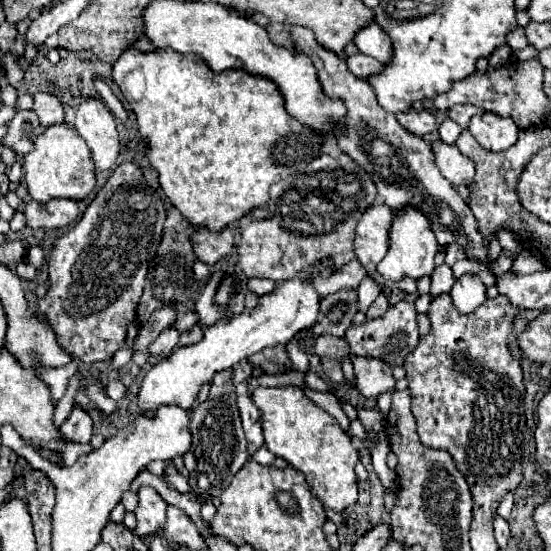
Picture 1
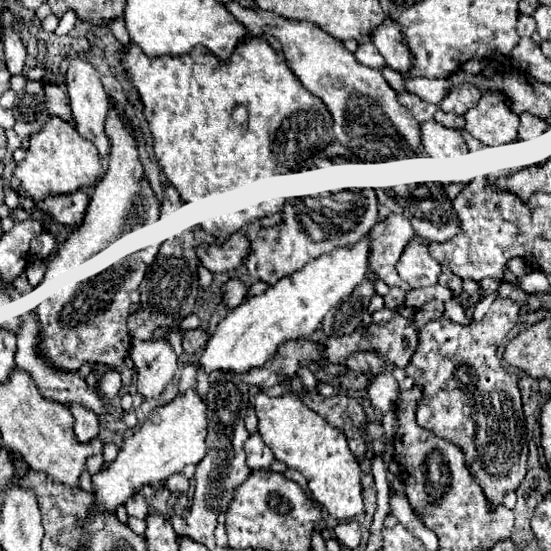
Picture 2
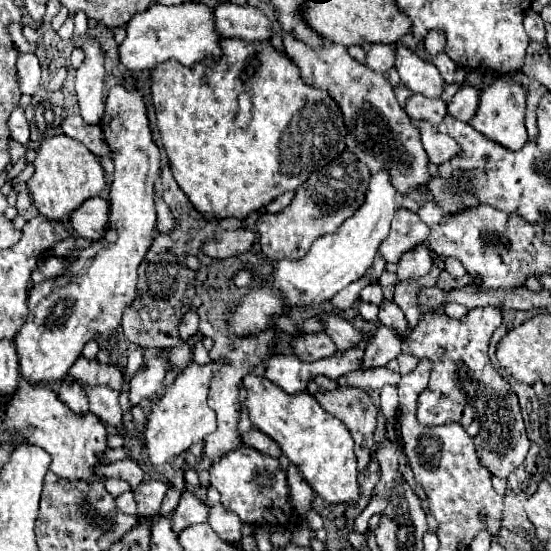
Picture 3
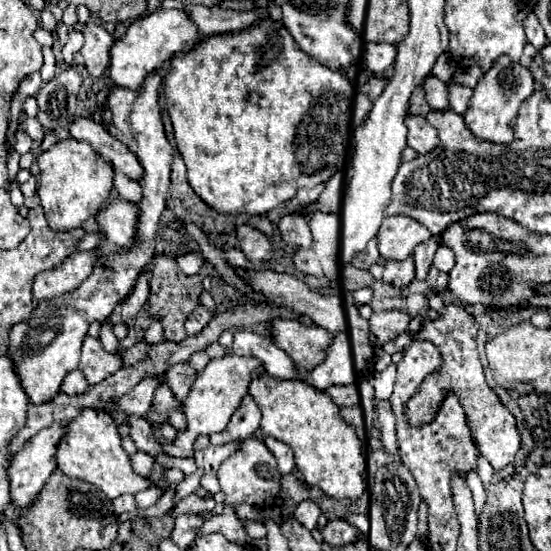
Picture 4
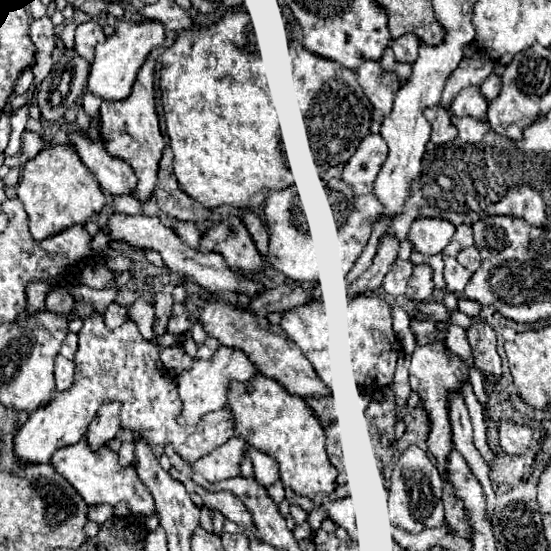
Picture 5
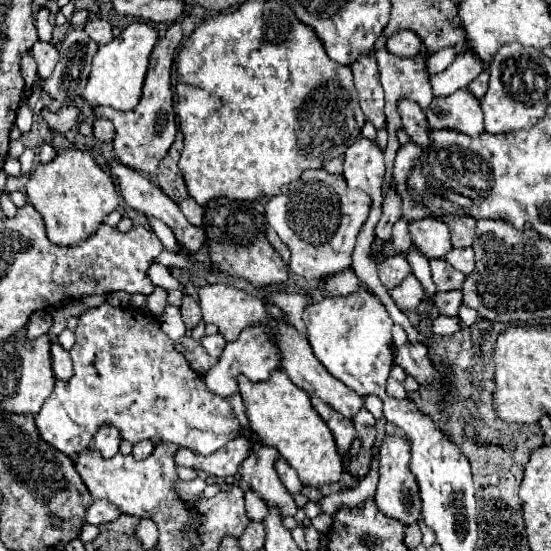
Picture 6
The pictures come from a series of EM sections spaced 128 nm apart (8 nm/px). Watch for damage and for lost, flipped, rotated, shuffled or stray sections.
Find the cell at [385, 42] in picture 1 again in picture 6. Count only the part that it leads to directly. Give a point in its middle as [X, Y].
[462, 111]

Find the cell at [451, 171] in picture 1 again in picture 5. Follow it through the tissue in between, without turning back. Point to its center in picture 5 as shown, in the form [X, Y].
[443, 130]

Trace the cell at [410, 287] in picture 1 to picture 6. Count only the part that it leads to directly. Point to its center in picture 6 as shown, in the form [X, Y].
[432, 238]

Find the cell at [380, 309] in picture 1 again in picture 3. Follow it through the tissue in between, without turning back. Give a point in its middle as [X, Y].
[405, 294]

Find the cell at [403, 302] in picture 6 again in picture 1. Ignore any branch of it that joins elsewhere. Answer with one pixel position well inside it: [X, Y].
[413, 245]

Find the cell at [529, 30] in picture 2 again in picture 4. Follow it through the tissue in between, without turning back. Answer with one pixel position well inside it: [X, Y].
[535, 33]

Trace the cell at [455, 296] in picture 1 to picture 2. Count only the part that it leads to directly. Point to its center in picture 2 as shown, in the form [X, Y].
[470, 297]

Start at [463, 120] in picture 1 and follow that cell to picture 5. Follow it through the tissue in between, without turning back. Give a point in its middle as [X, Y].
[490, 88]

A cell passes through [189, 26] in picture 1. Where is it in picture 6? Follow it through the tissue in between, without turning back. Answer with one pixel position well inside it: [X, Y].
[120, 66]

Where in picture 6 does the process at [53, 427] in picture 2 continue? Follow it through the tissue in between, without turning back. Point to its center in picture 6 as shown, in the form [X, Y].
[187, 535]

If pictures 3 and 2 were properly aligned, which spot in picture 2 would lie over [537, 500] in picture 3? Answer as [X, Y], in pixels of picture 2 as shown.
[539, 507]

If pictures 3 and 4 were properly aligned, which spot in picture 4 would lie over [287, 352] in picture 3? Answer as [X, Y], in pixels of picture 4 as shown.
[298, 352]

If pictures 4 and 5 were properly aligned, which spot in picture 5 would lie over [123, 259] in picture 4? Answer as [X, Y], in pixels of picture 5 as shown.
[106, 261]

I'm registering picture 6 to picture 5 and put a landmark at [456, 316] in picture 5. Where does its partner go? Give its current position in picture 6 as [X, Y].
[447, 318]

